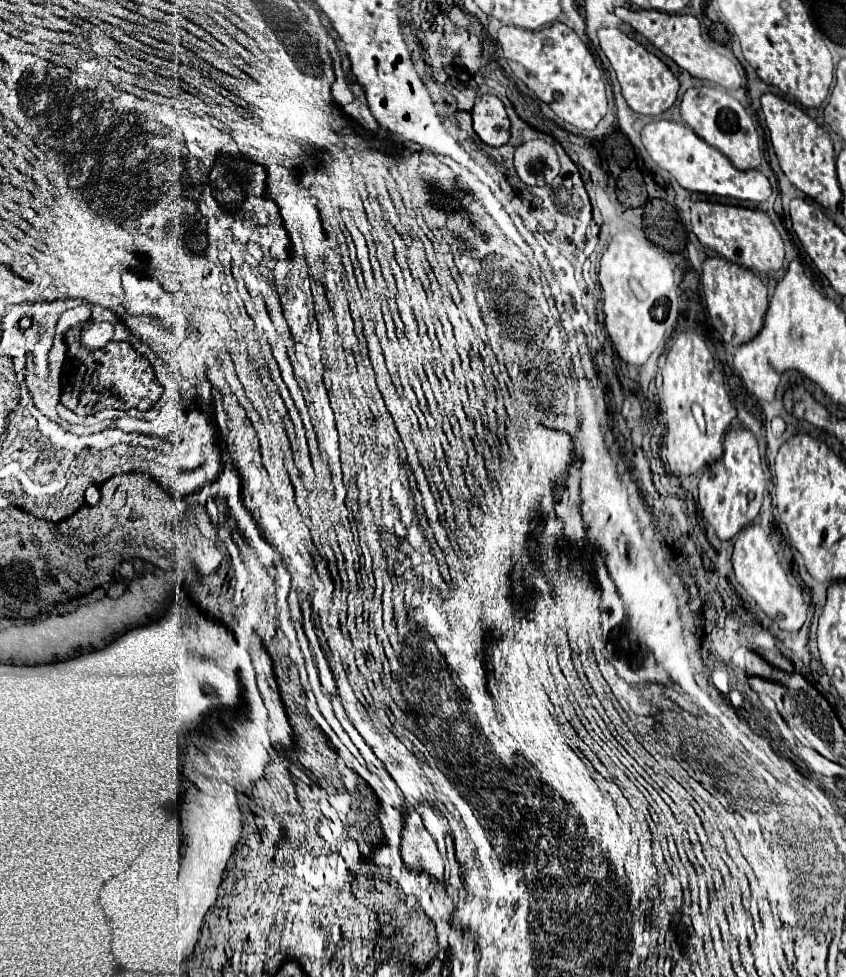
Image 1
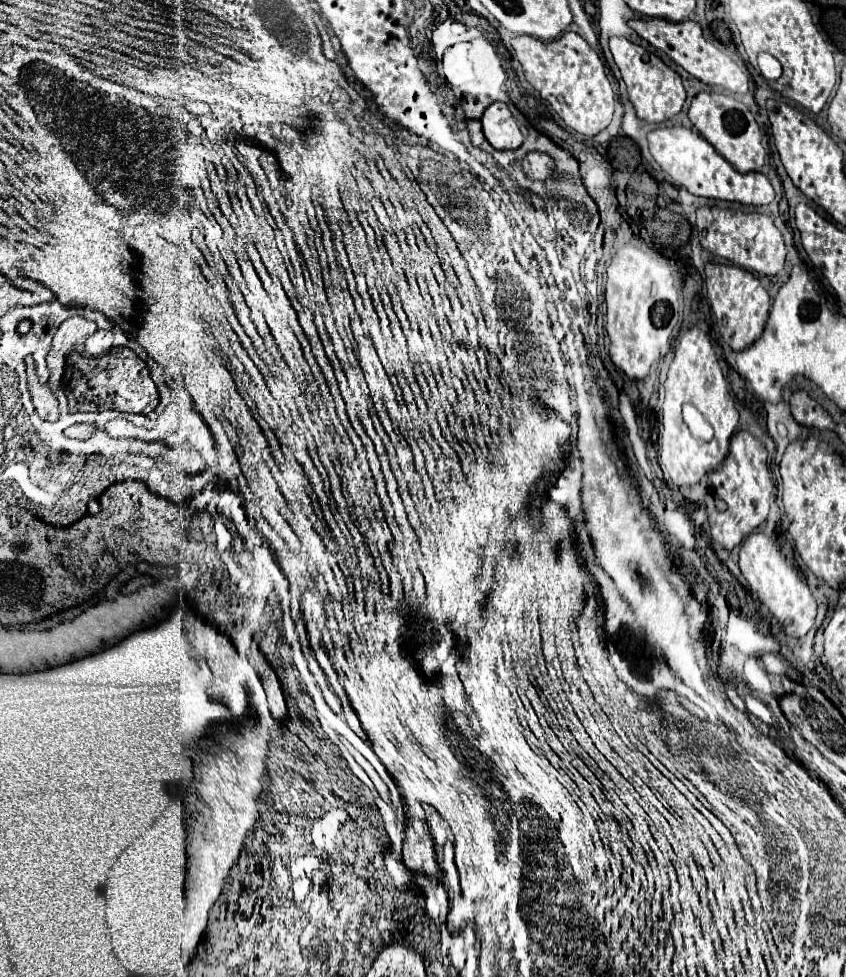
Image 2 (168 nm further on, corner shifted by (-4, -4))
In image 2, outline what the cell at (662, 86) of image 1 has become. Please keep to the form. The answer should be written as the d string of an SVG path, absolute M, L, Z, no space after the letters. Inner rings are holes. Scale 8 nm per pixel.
M611 37L609 49L613 53L613 59L621 71L621 77L627 85L629 101L635 107L635 113L639 119L649 123L659 123L665 119L671 119L677 115L685 103L685 89L681 85L681 77L669 69L661 59L655 59L655 63L645 55L645 49L641 45L635 45L627 41L625 37Z

